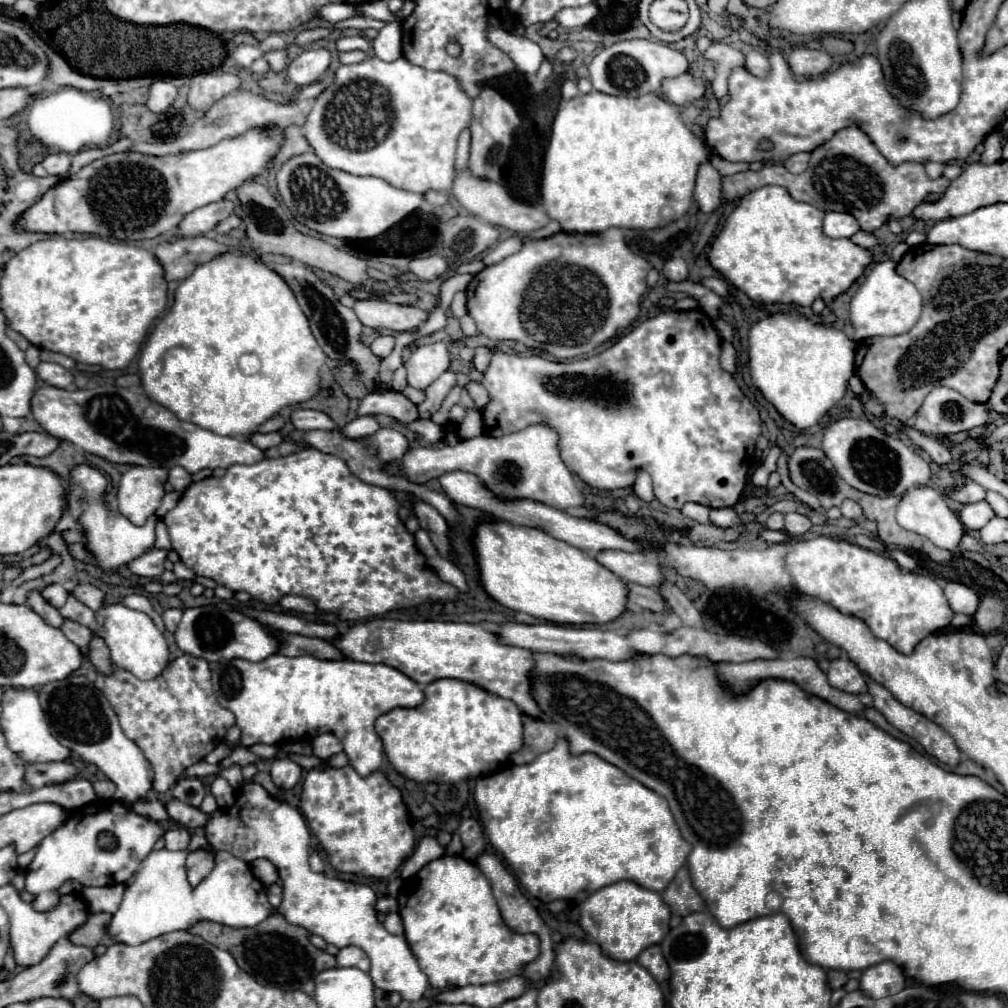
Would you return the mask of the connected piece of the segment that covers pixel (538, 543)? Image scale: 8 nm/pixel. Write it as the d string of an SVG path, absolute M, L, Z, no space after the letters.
M506 520L478 522L474 526L474 538L470 542L474 546L482 588L490 598L494 598L498 604L510 610L526 612L538 620L554 624L604 624L618 618L626 610L628 590L616 574L606 570L584 550L556 540L538 528L514 526Z

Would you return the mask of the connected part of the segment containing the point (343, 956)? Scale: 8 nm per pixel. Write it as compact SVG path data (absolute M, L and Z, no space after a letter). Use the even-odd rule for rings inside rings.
M346 946L338 952L338 966L354 966L354 968L360 968L364 972L370 970L370 960L366 956L366 952L358 946Z

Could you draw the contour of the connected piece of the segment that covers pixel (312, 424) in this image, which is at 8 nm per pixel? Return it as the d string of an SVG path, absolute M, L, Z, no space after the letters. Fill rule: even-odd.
M294 410L290 414L290 422L296 430L334 430L336 424L324 414L316 410Z

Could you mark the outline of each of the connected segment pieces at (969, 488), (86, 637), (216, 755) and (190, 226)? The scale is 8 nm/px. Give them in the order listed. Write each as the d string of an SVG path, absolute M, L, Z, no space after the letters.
M968 480L966 484L958 486L958 488L950 488L950 490L948 490L948 498L956 500L956 502L960 502L960 504L980 502L980 500L984 500L984 496L986 496L986 490L984 490L980 484L970 482L970 480Z
M66 618L64 624L60 626L60 630L66 634L68 640L72 640L82 650L82 654L88 654L88 642L92 638L92 630L90 628L86 628L86 626L82 626L82 624Z
M222 742L222 744L220 744L220 746L216 746L216 748L214 748L214 752L206 758L206 762L210 762L210 764L218 764L220 760L228 758L228 756L230 756L230 752L232 752L232 746L228 746L226 742Z
M220 200L208 206L202 206L194 212L190 212L178 226L178 234L180 236L198 236L198 234L206 234L210 230L214 230L214 226L228 218L236 208L236 202L230 200Z

